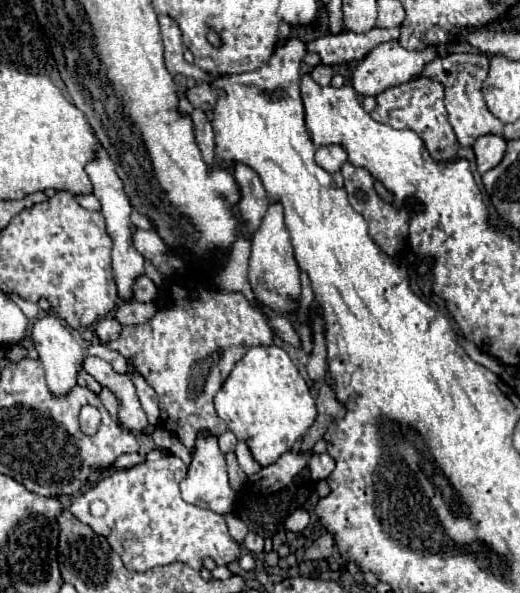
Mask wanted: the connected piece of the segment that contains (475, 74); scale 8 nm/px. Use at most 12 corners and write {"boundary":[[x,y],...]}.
{"boundary":[[450,54],[422,76],[446,86],[460,146],[504,136],[482,98],[486,56]]}

